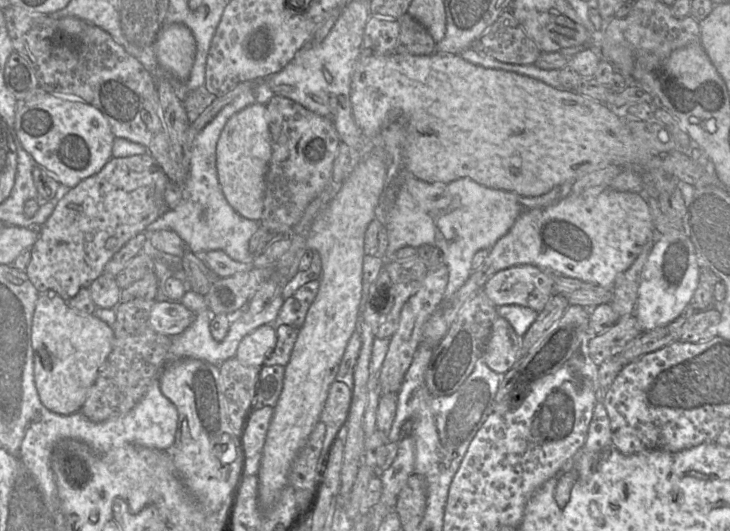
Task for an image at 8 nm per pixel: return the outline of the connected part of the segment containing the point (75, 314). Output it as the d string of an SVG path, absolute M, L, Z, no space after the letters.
M56 292L39 293L32 321L34 380L42 404L59 415L79 412L113 346L113 329L93 314L72 309Z

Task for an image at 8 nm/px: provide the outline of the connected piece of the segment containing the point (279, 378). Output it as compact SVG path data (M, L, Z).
M266 365L262 367L251 404L253 410L264 406L272 408L276 406L283 389L284 374L285 367L281 365Z

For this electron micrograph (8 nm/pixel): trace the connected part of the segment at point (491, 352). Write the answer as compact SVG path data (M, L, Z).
M498 315L483 354L483 361L502 377L518 362L522 338L505 318Z

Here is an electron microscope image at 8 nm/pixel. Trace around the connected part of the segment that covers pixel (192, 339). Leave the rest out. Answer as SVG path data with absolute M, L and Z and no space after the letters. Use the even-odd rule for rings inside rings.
M192 290L186 291L180 302L194 314L193 322L180 334L172 337L172 343L166 356L166 367L170 366L173 361L186 360L190 358L203 360L221 367L229 358L235 357L235 341L229 340L229 334L222 341L216 341L210 332L211 312L205 301L205 297Z

